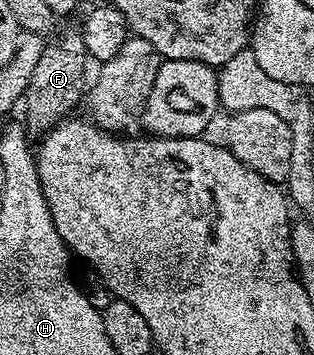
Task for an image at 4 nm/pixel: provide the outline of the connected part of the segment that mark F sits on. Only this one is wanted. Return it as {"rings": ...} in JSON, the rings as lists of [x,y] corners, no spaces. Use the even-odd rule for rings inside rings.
{"rings":[[[78,28],[61,34],[56,41],[48,40],[44,44],[41,51],[41,59],[37,62],[37,67],[33,71],[33,79],[29,79],[29,87],[25,94],[25,105],[27,101],[27,121],[25,120],[25,128],[32,138],[42,139],[46,137],[47,132],[55,128],[62,121],[68,120],[74,114],[71,112],[78,105],[81,105],[85,97],[85,90],[89,85],[87,65],[89,66],[89,58],[87,56],[87,48],[85,47],[85,39]]]}

